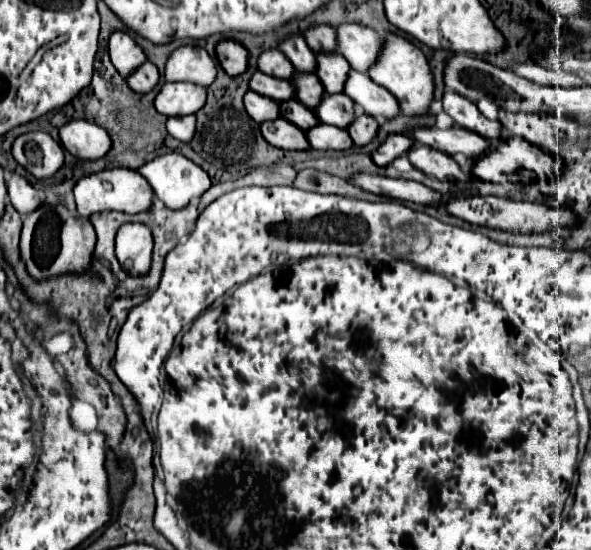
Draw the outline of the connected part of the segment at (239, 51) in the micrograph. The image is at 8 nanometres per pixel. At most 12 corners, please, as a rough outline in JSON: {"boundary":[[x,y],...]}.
{"boundary":[[234,39],[216,45],[216,59],[228,75],[246,69],[248,51]]}

